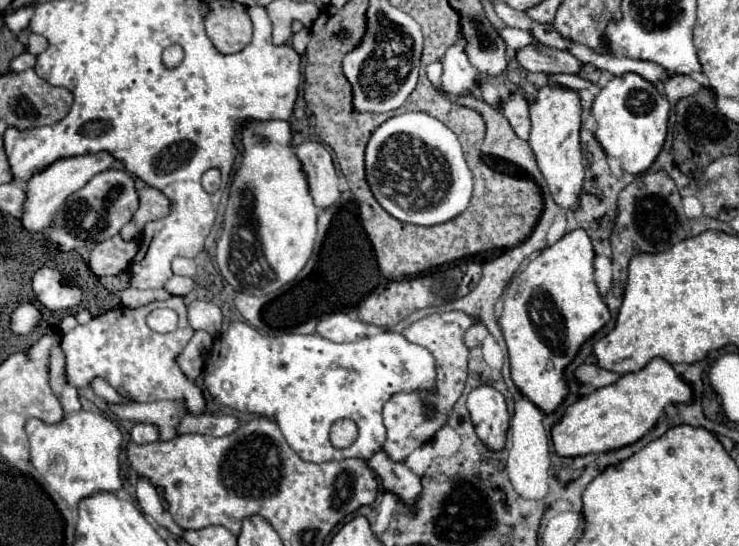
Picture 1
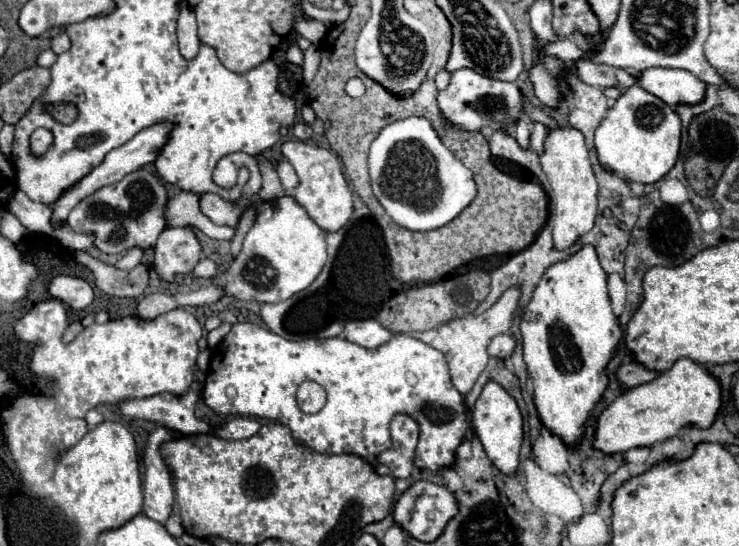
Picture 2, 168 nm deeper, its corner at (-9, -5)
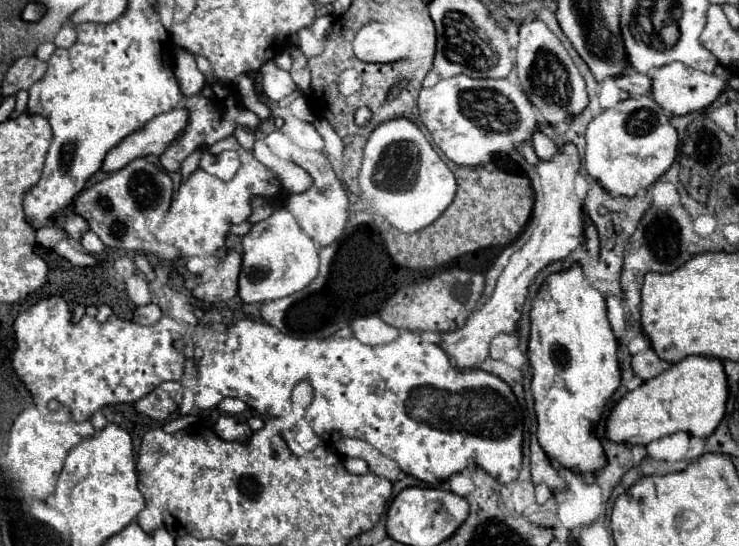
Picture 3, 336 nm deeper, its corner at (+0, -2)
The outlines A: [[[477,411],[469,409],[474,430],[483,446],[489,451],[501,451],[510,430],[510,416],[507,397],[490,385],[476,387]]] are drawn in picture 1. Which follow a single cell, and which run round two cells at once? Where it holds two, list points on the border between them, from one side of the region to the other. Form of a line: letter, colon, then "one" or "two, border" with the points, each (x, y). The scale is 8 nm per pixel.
A: one

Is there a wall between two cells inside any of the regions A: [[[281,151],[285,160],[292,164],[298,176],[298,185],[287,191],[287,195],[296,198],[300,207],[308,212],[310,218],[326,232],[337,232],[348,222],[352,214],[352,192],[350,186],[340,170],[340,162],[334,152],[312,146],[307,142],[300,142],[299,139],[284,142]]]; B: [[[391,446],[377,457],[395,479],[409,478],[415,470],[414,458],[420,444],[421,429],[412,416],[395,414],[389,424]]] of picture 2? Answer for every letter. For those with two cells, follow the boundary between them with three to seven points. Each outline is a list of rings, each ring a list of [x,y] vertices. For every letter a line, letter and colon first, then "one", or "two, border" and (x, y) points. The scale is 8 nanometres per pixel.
A: one
B: one

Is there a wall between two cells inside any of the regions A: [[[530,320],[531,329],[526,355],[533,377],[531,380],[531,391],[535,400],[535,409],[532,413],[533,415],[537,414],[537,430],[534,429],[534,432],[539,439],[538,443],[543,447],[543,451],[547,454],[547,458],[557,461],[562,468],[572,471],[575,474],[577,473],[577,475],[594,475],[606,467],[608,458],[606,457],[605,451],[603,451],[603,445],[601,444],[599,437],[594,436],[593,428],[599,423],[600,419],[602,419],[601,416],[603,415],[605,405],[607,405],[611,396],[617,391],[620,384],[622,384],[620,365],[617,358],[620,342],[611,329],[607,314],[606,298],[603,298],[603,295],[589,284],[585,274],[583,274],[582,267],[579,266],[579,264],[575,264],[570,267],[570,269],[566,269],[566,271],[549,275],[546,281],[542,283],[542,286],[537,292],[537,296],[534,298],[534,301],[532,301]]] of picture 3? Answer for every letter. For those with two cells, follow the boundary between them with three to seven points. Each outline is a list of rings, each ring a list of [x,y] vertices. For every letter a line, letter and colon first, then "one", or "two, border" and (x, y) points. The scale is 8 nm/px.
A: one

